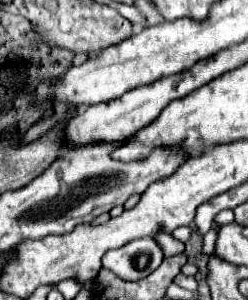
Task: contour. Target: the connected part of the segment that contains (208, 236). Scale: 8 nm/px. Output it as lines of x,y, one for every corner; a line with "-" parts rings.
211,228
203,236
203,247
202,247
201,254
204,255
212,254
216,239
217,239
217,228

